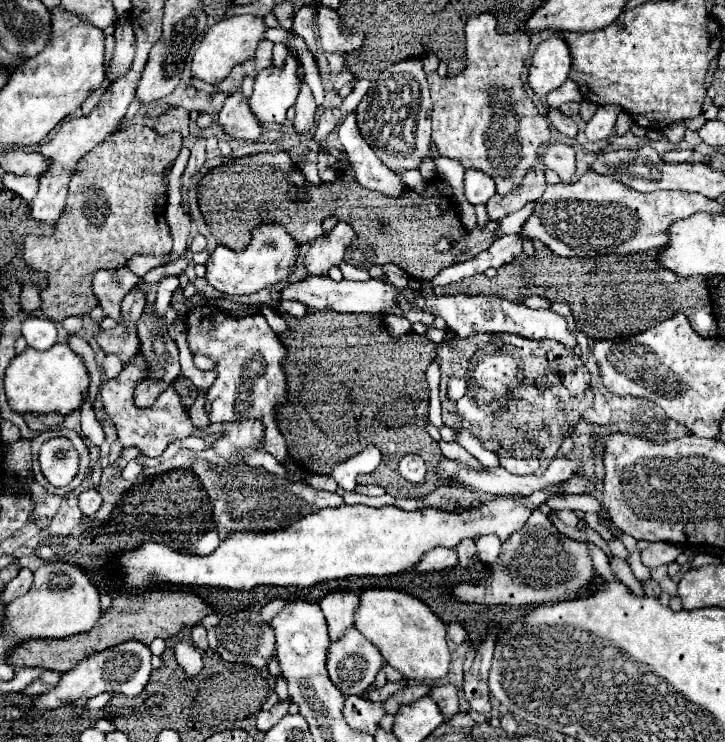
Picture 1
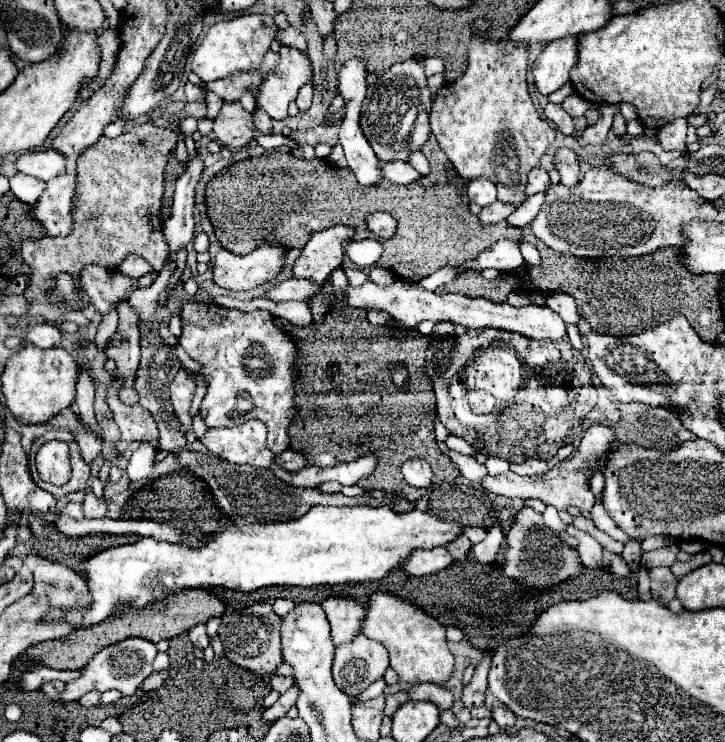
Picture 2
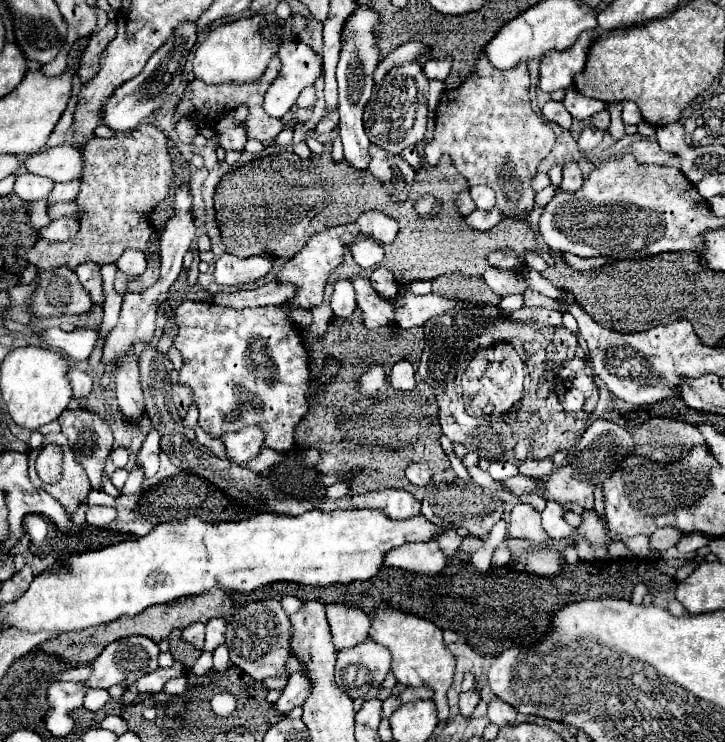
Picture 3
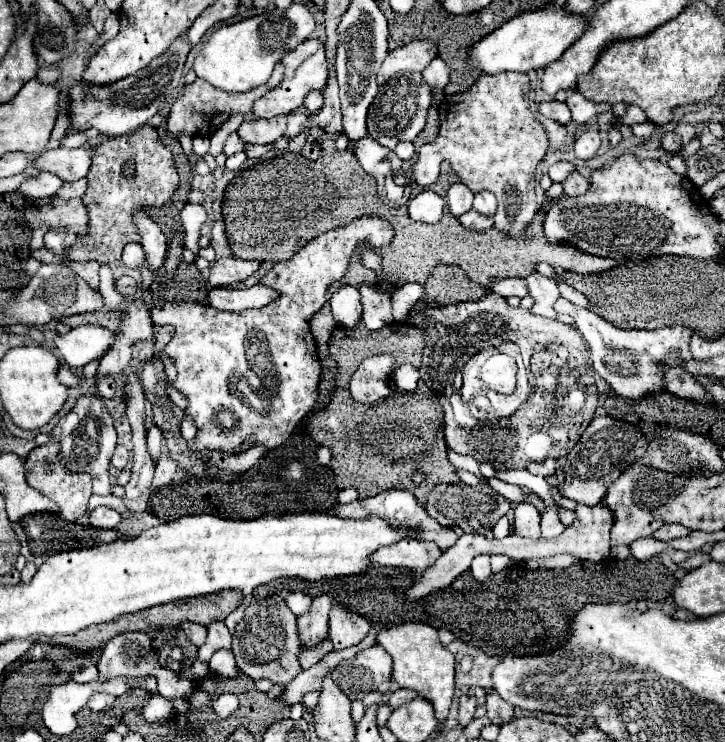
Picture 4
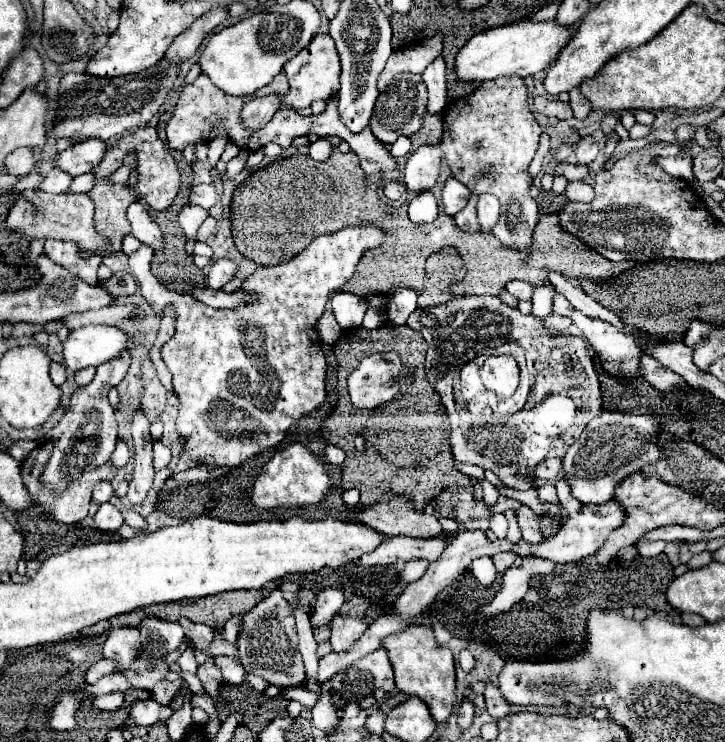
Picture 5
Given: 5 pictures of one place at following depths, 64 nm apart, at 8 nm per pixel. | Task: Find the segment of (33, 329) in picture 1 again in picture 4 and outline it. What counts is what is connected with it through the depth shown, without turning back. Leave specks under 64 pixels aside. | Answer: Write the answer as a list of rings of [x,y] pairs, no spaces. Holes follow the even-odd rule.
[[[76,326],[68,334],[60,336],[56,334],[56,348],[58,354],[64,358],[64,362],[78,370],[94,360],[100,360],[108,350],[112,350],[116,332],[104,328],[104,326]]]

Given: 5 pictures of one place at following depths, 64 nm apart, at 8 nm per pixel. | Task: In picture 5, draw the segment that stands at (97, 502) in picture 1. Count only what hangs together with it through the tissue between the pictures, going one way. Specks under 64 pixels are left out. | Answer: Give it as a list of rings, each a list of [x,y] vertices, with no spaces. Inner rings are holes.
[[[110,502],[102,504],[94,516],[94,522],[96,522],[96,528],[106,532],[106,534],[114,534],[120,530],[120,526],[124,524],[124,518],[120,514],[120,510],[116,506],[112,506]]]

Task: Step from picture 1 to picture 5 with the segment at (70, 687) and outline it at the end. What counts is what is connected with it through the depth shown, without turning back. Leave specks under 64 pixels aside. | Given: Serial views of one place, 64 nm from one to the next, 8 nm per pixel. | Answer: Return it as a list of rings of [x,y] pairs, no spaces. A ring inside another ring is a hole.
[[[112,628],[104,642],[104,656],[114,658],[120,670],[126,670],[140,648],[140,632],[136,628]]]

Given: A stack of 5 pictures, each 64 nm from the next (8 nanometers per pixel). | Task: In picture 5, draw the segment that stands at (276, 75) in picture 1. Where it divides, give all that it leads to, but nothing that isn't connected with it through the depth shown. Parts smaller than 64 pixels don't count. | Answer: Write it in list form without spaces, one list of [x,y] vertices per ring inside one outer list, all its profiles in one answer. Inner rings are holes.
[[[316,34],[314,40],[284,66],[284,72],[290,82],[290,92],[284,96],[284,102],[296,110],[308,108],[314,100],[328,102],[332,96],[336,96],[340,90],[340,56],[330,34]],[[270,94],[270,96],[262,96],[262,98],[254,98],[250,102],[244,104],[240,120],[244,124],[244,128],[262,128],[264,124],[268,124],[268,120],[274,116],[274,112],[278,110],[278,104],[282,102],[282,98],[278,100],[278,96]]]

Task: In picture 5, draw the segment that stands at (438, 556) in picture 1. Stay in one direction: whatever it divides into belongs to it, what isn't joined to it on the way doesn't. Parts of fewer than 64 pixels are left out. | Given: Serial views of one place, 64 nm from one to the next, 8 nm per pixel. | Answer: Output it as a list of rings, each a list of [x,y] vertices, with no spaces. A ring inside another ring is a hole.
[[[386,536],[378,544],[376,550],[370,554],[360,556],[358,564],[360,566],[386,566],[386,564],[396,564],[396,562],[408,562],[412,558],[426,558],[426,560],[436,560],[442,550],[446,548],[444,538],[430,538],[430,540],[420,540],[420,538],[410,538],[410,536]]]

